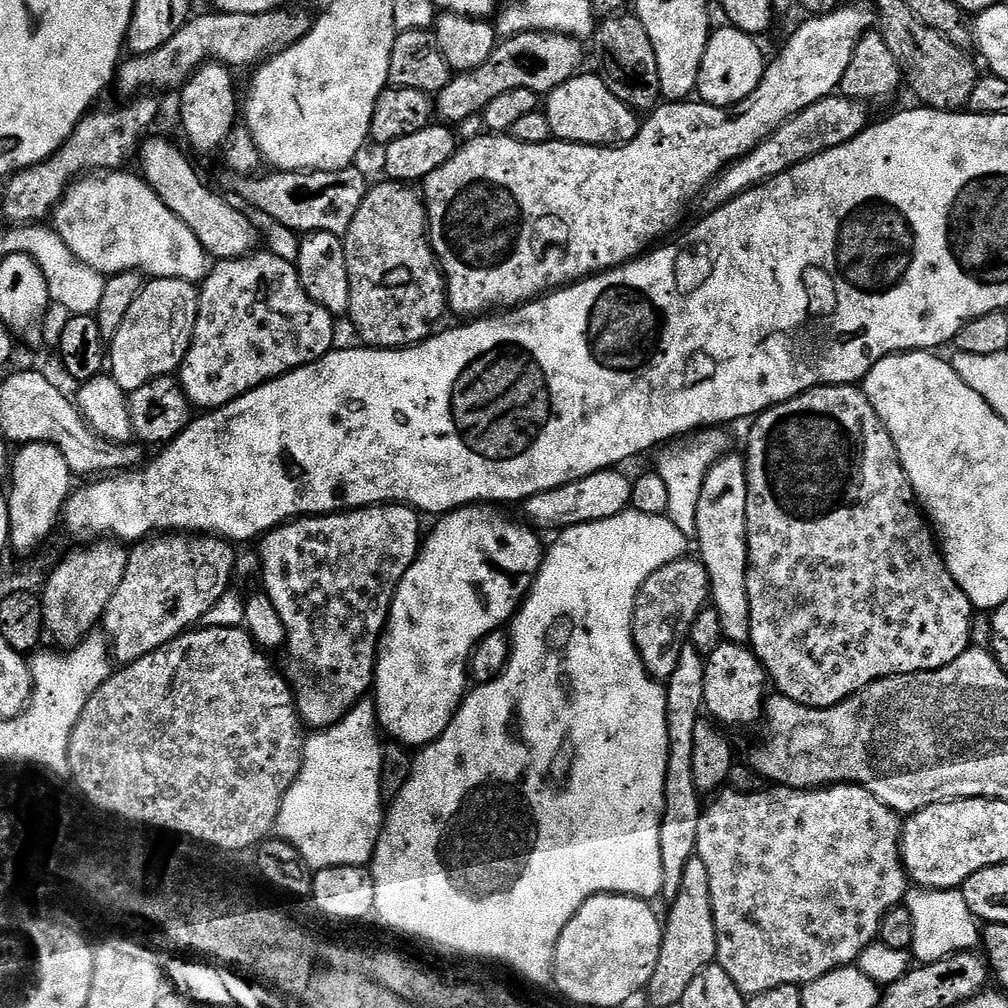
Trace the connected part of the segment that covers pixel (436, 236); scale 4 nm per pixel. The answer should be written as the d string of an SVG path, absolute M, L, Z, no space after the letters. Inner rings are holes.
M841 6L836 9L834 12L825 12L823 14L816 14L813 15L811 18L808 18L808 21L805 22L804 25L801 26L800 29L797 30L796 33L793 34L792 37L789 38L788 41L784 44L784 49L781 50L780 53L776 56L776 61L769 63L764 70L764 76L760 79L760 85L753 90L743 100L740 104L734 104L731 108L719 108L718 106L714 106L713 104L706 104L703 102L695 102L696 104L688 104L692 102L664 102L659 105L647 117L649 120L645 119L643 123L640 125L640 129L638 130L638 134L632 139L631 142L625 144L623 146L597 146L594 144L567 144L565 140L558 140L558 139L551 139L546 144L527 144L526 142L518 142L511 134L481 134L476 137L475 140L469 140L463 146L457 147L456 153L452 155L452 157L446 161L446 163L434 170L433 172L429 173L427 177L422 181L423 187L428 187L428 196L432 200L436 200L436 221L429 223L426 228L426 236L427 239L430 241L430 247L433 252L436 253L438 257L438 263L445 275L444 277L444 287L446 289L446 304L449 309L452 308L454 311L457 312L458 315L464 316L460 318L476 318L479 317L481 314L487 313L489 310L496 310L499 304L508 304L504 306L519 306L529 300L537 299L541 294L547 293L549 290L555 290L561 286L567 286L577 280L585 279L597 272L607 272L609 268L619 268L620 265L628 263L629 260L635 260L637 256L641 255L645 250L651 249L653 245L657 243L656 240L659 236L664 236L667 234L668 231L671 230L672 227L675 226L676 223L680 220L680 215L683 214L684 211L688 208L688 203L691 202L692 199L699 197L701 193L707 189L708 185L712 183L713 180L716 179L717 176L720 175L721 172L724 171L728 165L733 164L736 160L740 159L741 156L746 156L750 150L754 150L767 136L770 135L771 132L777 132L779 128L781 128L786 121L789 120L791 116L797 116L798 113L806 106L814 106L814 102L818 102L822 98L826 98L827 96L833 95L839 89L840 82L842 80L842 74L846 74L846 66L850 66L850 58L854 54L854 50L856 49L856 43L859 42L861 35L869 29L873 27L874 24L874 16L871 11L870 13L867 12L864 8L847 8L847 6Z

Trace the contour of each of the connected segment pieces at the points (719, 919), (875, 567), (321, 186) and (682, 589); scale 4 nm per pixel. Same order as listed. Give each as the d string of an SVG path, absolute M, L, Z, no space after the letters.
M830 784L823 788L768 786L759 792L724 790L712 802L709 808L707 805L700 813L695 856L702 858L706 874L710 874L710 902L716 927L715 963L720 964L726 974L730 974L734 986L738 986L745 997L757 996L766 990L774 990L774 986L812 984L835 968L855 965L862 950L866 950L866 946L870 946L879 937L882 918L891 908L901 907L903 898L910 889L908 872L904 868L904 861L900 859L901 813L895 812L874 798L870 790L857 784Z
M829 384L822 388L812 388L808 392L803 392L801 396L790 398L786 402L776 404L768 408L765 412L755 417L752 429L748 432L748 452L746 451L746 467L748 470L748 497L746 498L746 526L748 527L748 573L746 576L746 594L750 602L750 647L759 658L760 664L768 673L769 681L774 685L775 691L779 695L790 698L799 704L805 704L807 708L832 708L835 704L840 704L848 697L860 692L866 686L870 686L876 680L881 680L887 676L901 676L915 672L933 672L958 658L963 652L967 652L970 647L968 639L972 636L972 615L974 609L972 603L962 594L962 590L954 582L950 570L944 564L944 557L941 556L938 541L922 511L915 494L912 492L910 482L902 470L902 462L898 458L898 450L890 438L890 434L882 426L878 414L874 414L874 406L865 398L863 391L859 387L846 384Z
M356 166L325 172L272 170L269 173L269 176L236 176L232 188L250 207L277 220L284 228L293 228L296 234L329 232L343 237L350 222L354 222L354 214L358 214L358 206L362 206L370 187L370 181Z
M681 558L662 566L640 587L636 608L632 612L632 637L645 668L653 677L667 678L676 665L677 653L672 652L676 628L691 625L692 619L705 611L710 600L708 575L699 559Z

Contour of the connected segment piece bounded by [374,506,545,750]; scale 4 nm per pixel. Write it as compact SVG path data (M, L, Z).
M465 506L456 508L452 512L443 513L436 524L436 529L432 533L427 533L423 541L420 553L416 556L416 561L406 570L406 574L396 585L396 593L392 596L392 609L388 611L388 623L381 635L376 653L376 670L374 673L374 703L376 706L376 718L381 729L384 728L400 744L409 744L413 750L419 750L434 741L448 729L448 724L452 716L460 707L461 700L466 695L466 689L469 687L468 679L468 660L475 650L476 644L483 636L497 631L501 626L507 625L512 617L516 615L516 609L520 607L525 596L528 595L529 588L540 563L544 560L545 549L540 548L540 540L535 536L527 523L519 524L516 520L511 520L508 516L503 516L496 506Z

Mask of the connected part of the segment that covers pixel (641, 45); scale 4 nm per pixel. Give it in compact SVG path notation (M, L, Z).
M621 14L599 21L590 37L590 52L596 55L600 63L598 75L603 78L606 90L610 90L614 98L640 114L655 109L661 103L658 60L654 58L650 34L646 34L646 26L642 26L636 15Z

